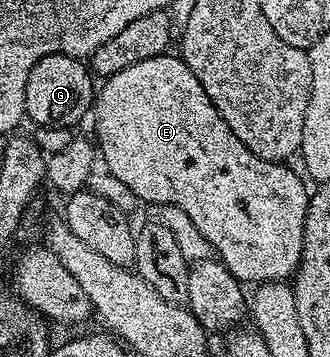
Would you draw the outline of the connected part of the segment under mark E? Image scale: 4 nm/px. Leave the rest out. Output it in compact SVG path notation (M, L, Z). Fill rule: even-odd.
M170 55L153 56L147 60L136 62L109 77L103 83L106 85L103 88L101 85L97 89L96 103L92 108L92 120L94 116L94 124L98 127L96 144L100 149L101 163L102 160L106 163L103 164L105 171L109 172L111 176L120 178L120 182L124 182L124 186L128 186L128 190L132 190L132 194L136 194L143 205L171 204L172 206L180 206L180 210L184 210L184 214L188 214L188 218L192 218L196 230L200 230L200 234L204 234L204 238L208 238L213 255L221 260L228 271L243 285L257 286L266 284L269 280L289 281L298 271L302 243L304 242L304 218L310 205L310 192L302 185L303 177L301 175L298 177L292 169L285 168L287 166L285 163L277 160L265 160L252 154L252 150L248 150L248 146L244 146L244 142L240 142L240 138L236 138L236 134L232 134L228 122L224 122L224 118L216 110L216 106L208 98L204 86L200 86L200 78L196 78L196 74L192 74L192 70L186 65L181 55Z

